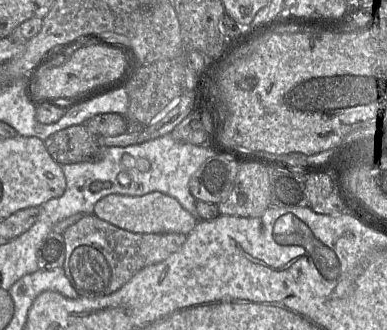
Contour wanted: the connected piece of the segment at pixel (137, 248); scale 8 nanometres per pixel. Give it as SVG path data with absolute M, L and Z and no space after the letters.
M86 214L62 234L65 243L63 270L81 297L99 298L123 287L146 266L159 263L178 251L186 242L185 234L134 233Z

